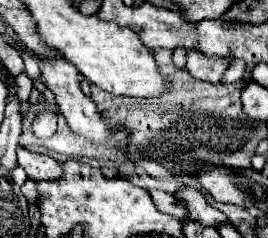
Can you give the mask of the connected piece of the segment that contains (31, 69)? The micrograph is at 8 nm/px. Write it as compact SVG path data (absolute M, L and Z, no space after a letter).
M22 52L22 58L24 58L24 64L26 64L26 74L32 78L32 80L40 80L40 68L38 68L38 60L28 54L28 52Z

